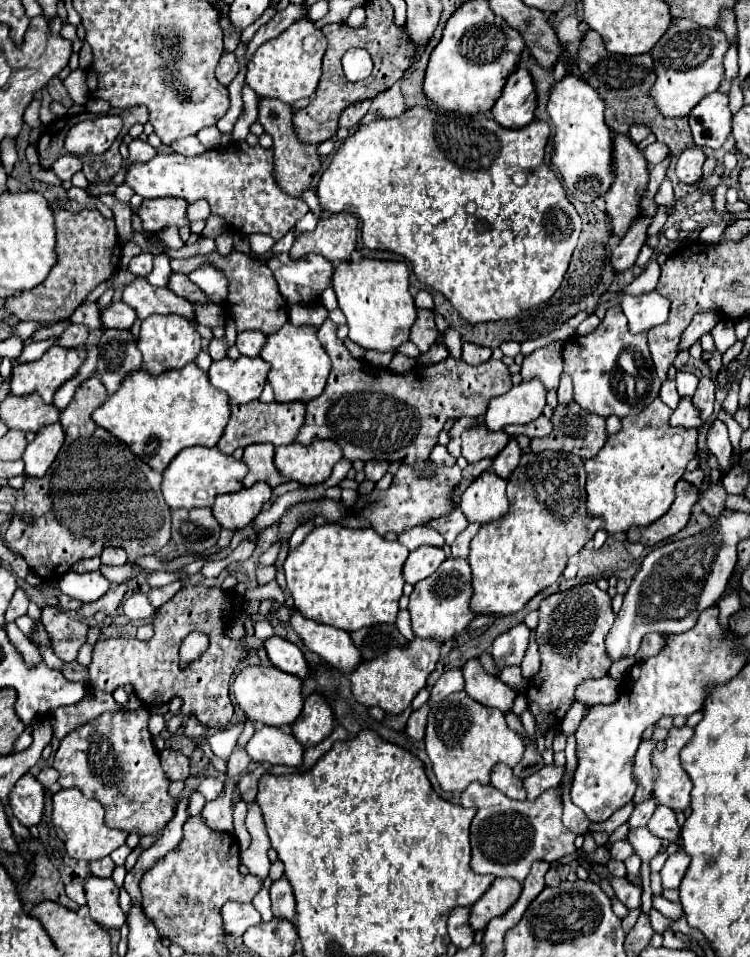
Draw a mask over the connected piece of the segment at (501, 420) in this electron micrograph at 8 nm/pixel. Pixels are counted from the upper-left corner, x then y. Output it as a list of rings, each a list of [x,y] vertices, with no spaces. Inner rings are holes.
[[[521,381],[505,395],[489,401],[485,425],[491,431],[501,431],[511,423],[531,423],[545,407],[545,393],[547,391],[539,385],[539,381]]]

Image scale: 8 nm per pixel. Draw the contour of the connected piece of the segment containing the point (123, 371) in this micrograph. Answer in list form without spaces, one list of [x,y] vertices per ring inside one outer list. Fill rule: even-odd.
[[[105,329],[97,347],[97,377],[111,395],[119,389],[119,383],[129,375],[129,371],[141,369],[143,361],[139,357],[137,341],[129,329]]]

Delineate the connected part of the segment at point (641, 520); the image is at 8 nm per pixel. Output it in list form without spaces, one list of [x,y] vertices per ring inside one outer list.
[[[655,399],[647,409],[643,409],[635,417],[623,417],[621,429],[611,435],[605,447],[591,459],[585,461],[587,471],[587,511],[591,515],[599,515],[605,521],[607,533],[625,533],[633,525],[651,525],[659,519],[673,503],[673,487],[685,473],[687,463],[697,453],[697,431],[695,429],[675,429],[669,425],[671,409],[663,405],[663,401]]]

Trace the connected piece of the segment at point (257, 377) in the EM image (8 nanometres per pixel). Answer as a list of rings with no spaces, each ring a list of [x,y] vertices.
[[[239,357],[213,361],[209,367],[209,381],[215,389],[225,391],[231,403],[249,403],[259,399],[269,365],[261,357]]]

